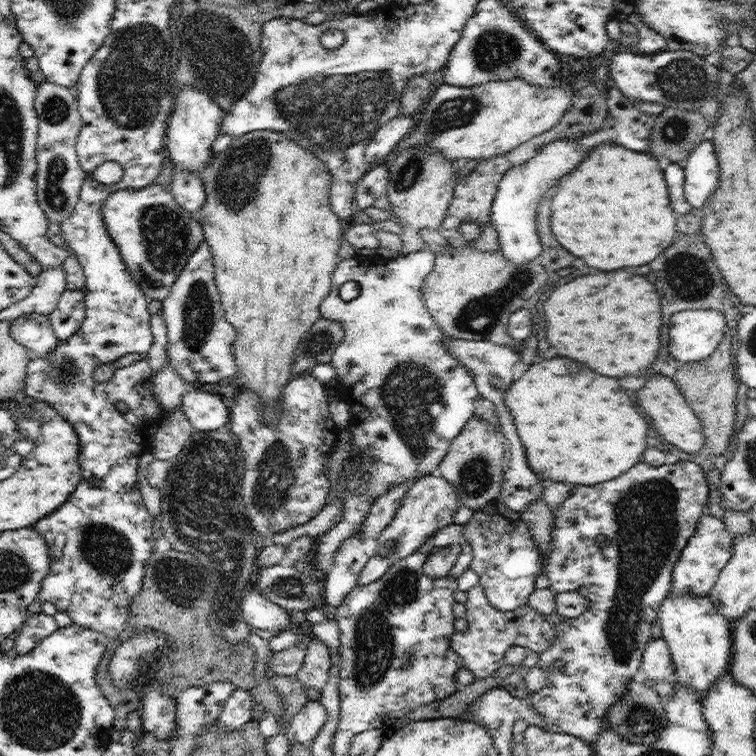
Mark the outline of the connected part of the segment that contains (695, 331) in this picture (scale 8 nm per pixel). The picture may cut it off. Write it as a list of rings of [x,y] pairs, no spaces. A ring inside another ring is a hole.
[[[697,308],[676,312],[670,326],[670,352],[682,362],[702,361],[716,350],[727,328],[720,310]]]

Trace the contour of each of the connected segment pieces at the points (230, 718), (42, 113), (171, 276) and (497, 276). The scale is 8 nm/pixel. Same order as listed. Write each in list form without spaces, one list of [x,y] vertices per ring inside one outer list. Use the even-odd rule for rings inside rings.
[[[236,690],[224,703],[217,724],[222,731],[234,731],[252,721],[255,702],[248,690]]]
[[[46,80],[37,84],[35,109],[39,118],[36,143],[37,199],[47,218],[60,224],[62,219],[70,217],[74,211],[80,198],[82,183],[88,175],[80,166],[76,150],[83,122],[78,112],[77,98],[70,93],[70,90],[66,86],[52,84]]]
[[[158,184],[148,185],[141,189],[116,190],[108,195],[100,212],[102,212],[102,222],[104,222],[110,238],[116,244],[131,282],[137,285],[137,288],[148,300],[162,301],[166,299],[171,294],[180,272],[188,262],[188,258],[205,240],[199,220],[192,214],[188,214],[176,202],[170,190]]]
[[[448,245],[444,250],[435,254],[435,266],[423,285],[422,301],[440,328],[440,332],[447,337],[476,341],[488,340],[500,346],[516,348],[517,340],[508,335],[510,316],[515,314],[518,308],[522,308],[524,302],[546,284],[546,280],[548,280],[548,274],[544,266],[536,264],[536,261],[518,267],[507,260],[500,250],[490,254],[488,251],[482,252],[482,250],[472,250],[472,248],[459,250],[459,248]]]

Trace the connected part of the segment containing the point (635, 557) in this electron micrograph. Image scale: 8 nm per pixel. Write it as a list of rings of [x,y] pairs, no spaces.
[[[679,460],[674,464],[664,463],[662,466],[657,467],[650,466],[646,462],[638,462],[636,466],[632,466],[632,470],[628,470],[626,474],[622,474],[620,478],[614,478],[610,482],[599,482],[594,485],[573,485],[568,497],[558,507],[552,509],[554,514],[551,529],[552,547],[550,547],[548,553],[544,554],[543,565],[544,570],[546,570],[546,576],[550,580],[549,588],[554,593],[570,591],[586,596],[588,598],[588,609],[586,609],[584,614],[576,618],[565,619],[556,624],[557,636],[554,638],[554,642],[550,644],[550,648],[546,652],[542,652],[539,655],[536,665],[538,668],[546,671],[546,686],[540,692],[531,694],[531,699],[534,711],[544,715],[544,719],[548,721],[549,726],[547,730],[572,734],[574,737],[588,742],[594,748],[596,740],[599,738],[599,732],[607,722],[605,714],[608,712],[608,707],[614,705],[614,702],[622,698],[622,695],[628,689],[628,683],[630,683],[634,674],[641,667],[642,653],[644,653],[648,642],[653,638],[652,634],[650,634],[650,626],[652,626],[654,618],[658,618],[658,607],[662,605],[664,598],[671,592],[674,565],[678,562],[684,546],[688,544],[688,540],[695,534],[696,526],[700,522],[700,516],[706,511],[708,502],[709,484],[706,474],[704,474],[704,469],[698,466],[696,462]]]

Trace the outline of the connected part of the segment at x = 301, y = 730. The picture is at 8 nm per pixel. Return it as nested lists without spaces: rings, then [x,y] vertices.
[[[310,700],[292,717],[290,731],[297,742],[310,748],[312,740],[318,735],[327,718],[328,714],[322,703]]]

